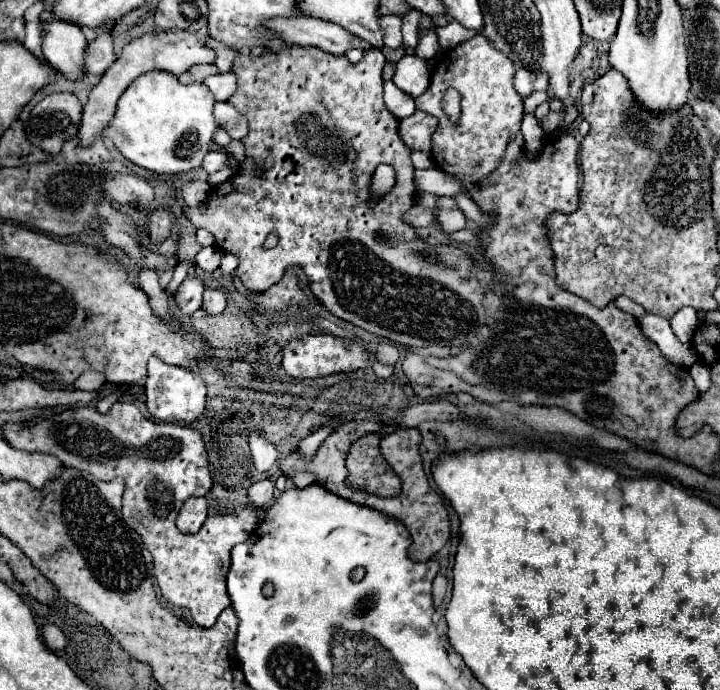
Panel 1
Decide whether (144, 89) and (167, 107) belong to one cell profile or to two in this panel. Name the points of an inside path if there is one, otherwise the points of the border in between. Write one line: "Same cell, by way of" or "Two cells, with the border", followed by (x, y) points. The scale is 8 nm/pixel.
Same cell, by way of (155, 99)

